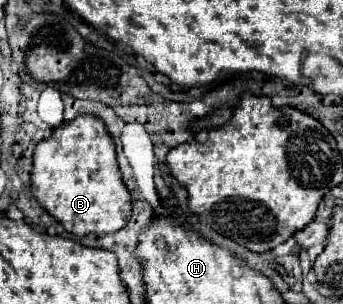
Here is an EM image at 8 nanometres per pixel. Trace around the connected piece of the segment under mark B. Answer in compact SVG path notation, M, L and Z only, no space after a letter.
M79 115L73 121L53 129L49 139L37 143L33 151L31 187L33 197L49 211L49 215L53 215L69 233L75 233L77 237L85 237L89 233L115 233L123 229L131 217L131 195L119 173L115 141L99 117Z

